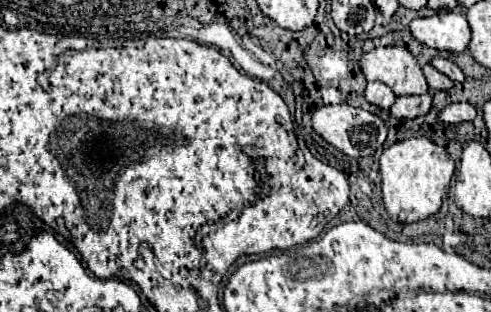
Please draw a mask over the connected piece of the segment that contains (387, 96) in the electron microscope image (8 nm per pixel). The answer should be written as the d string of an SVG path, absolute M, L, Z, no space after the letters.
M367 83L367 89L365 89L365 97L369 103L381 107L381 109L389 109L393 103L395 103L395 93L385 85L385 83Z

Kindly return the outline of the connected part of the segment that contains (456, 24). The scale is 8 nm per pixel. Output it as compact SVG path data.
M441 11L431 17L413 19L409 31L419 43L451 53L465 51L471 39L469 23L461 11Z

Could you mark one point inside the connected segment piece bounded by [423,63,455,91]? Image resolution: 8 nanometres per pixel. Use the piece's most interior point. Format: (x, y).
(437, 81)

